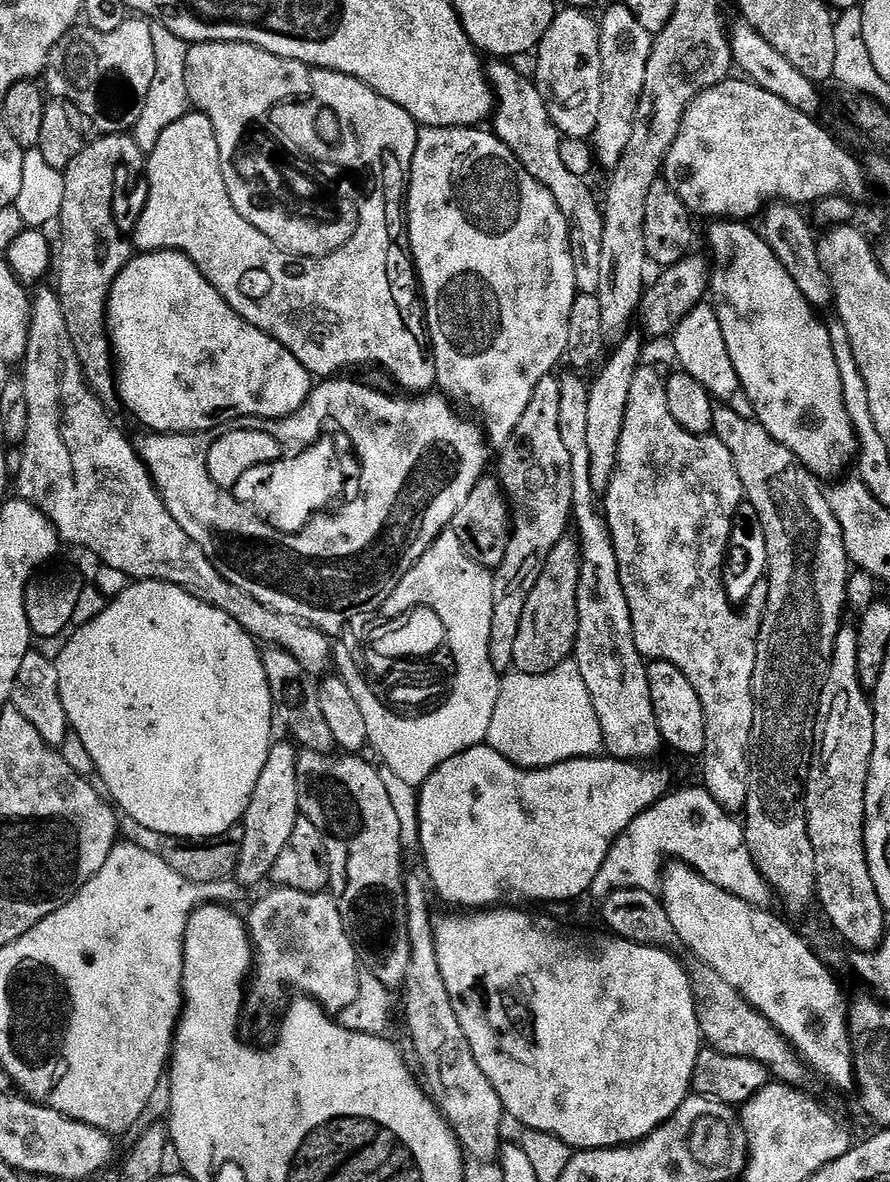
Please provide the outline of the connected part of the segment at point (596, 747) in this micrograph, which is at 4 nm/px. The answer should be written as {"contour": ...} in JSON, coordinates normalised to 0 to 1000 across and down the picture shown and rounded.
{"contour":[[[638,557],[633,560],[628,561],[619,567],[602,571],[592,571],[587,569],[574,569],[575,572],[567,571],[564,574],[565,580],[564,586],[560,591],[560,594],[556,597],[555,604],[553,606],[551,616],[547,619],[545,630],[558,640],[567,642],[570,646],[573,646],[576,649],[584,651],[592,651],[594,650],[613,650],[627,645],[640,643],[642,641],[654,641],[654,640],[671,640],[678,635],[676,629],[676,618],[673,609],[671,609],[671,604],[664,592],[662,584],[653,572],[651,563],[646,558]]]}

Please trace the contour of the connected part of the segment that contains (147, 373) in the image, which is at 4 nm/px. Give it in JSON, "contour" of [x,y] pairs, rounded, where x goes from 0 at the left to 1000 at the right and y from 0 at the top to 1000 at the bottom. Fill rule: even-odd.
{"contour":[[[176,213],[158,214],[152,217],[153,218],[140,223],[124,247],[124,252],[128,254],[135,252],[135,257],[128,255],[120,261],[122,303],[117,305],[117,301],[112,301],[112,303],[99,305],[99,314],[94,316],[99,326],[112,338],[120,339],[122,343],[131,342],[135,345],[142,345],[157,358],[166,361],[164,363],[176,367],[211,367],[237,364],[244,361],[243,356],[261,352],[299,354],[310,357],[333,349],[342,343],[353,327],[353,320],[344,312],[335,309],[327,298],[300,283],[290,281],[288,277],[275,274],[273,271],[255,266],[255,258],[248,256],[248,253],[238,248],[219,231],[201,226],[200,223],[192,222],[192,217]]]}

